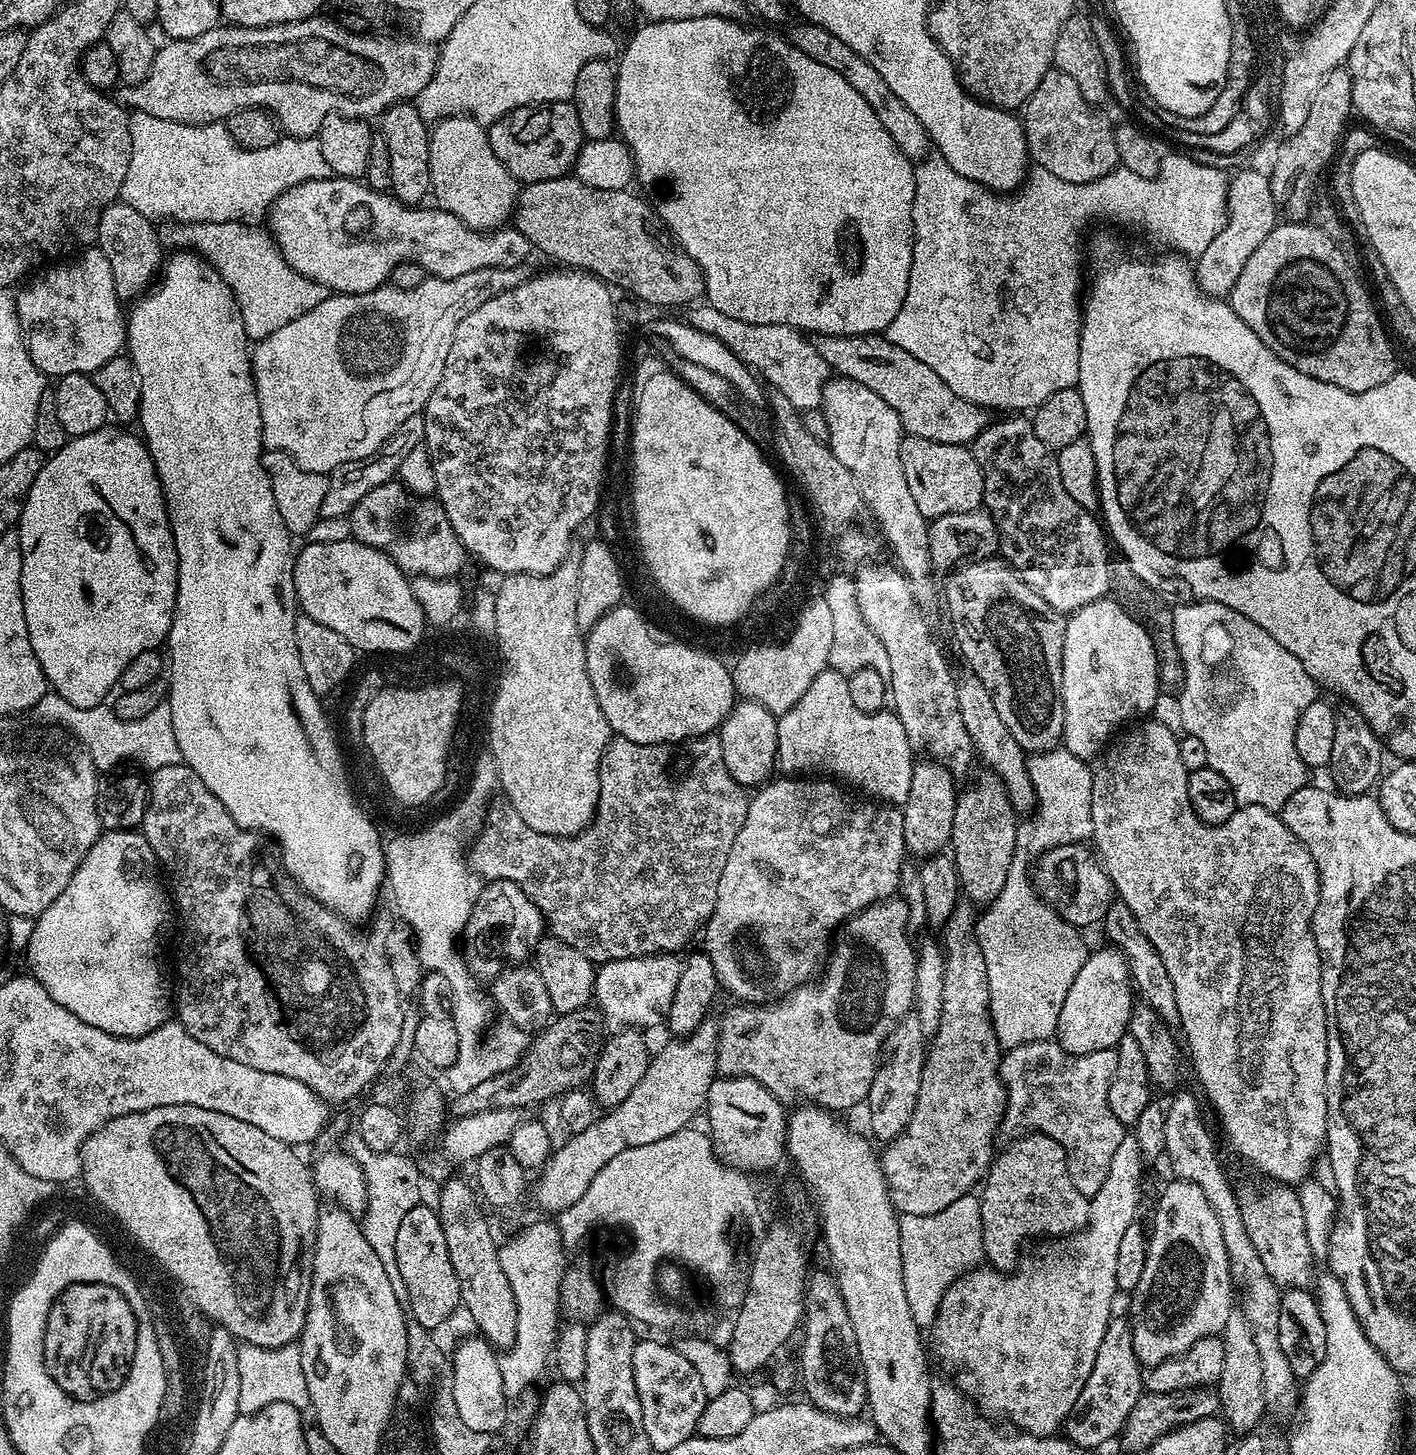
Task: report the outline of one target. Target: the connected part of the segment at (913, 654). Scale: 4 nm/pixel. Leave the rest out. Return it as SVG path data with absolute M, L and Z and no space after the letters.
M872 563L857 567L860 569L854 572L857 609L862 610L862 618L866 618L869 629L878 634L886 646L886 654L890 658L890 674L886 679L891 707L917 753L940 761L952 771L953 776L963 778L972 764L972 756L974 760L974 749L962 722L962 710L958 708L954 671L924 621L925 613L912 595L912 583L907 576L891 563Z

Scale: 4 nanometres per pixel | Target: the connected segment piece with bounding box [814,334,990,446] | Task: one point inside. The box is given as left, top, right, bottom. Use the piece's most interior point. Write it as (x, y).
(927, 408)

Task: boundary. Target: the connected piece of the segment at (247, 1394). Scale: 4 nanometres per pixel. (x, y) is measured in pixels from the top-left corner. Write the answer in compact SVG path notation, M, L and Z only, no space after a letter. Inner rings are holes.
M246 1344L238 1347L238 1410L249 1416L274 1402L286 1402L304 1410L310 1405L310 1390L306 1390L306 1374L302 1374L302 1358L296 1344L281 1348L263 1348Z

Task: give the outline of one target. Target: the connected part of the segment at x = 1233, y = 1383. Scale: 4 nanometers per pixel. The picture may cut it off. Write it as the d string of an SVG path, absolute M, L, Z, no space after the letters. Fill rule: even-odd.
M1233 1314L1229 1318L1224 1327L1222 1339L1226 1346L1226 1358L1218 1381L1222 1419L1233 1433L1243 1434L1252 1431L1263 1421L1260 1419L1266 1416L1262 1358L1258 1358L1258 1346L1254 1346L1252 1331L1243 1315Z

